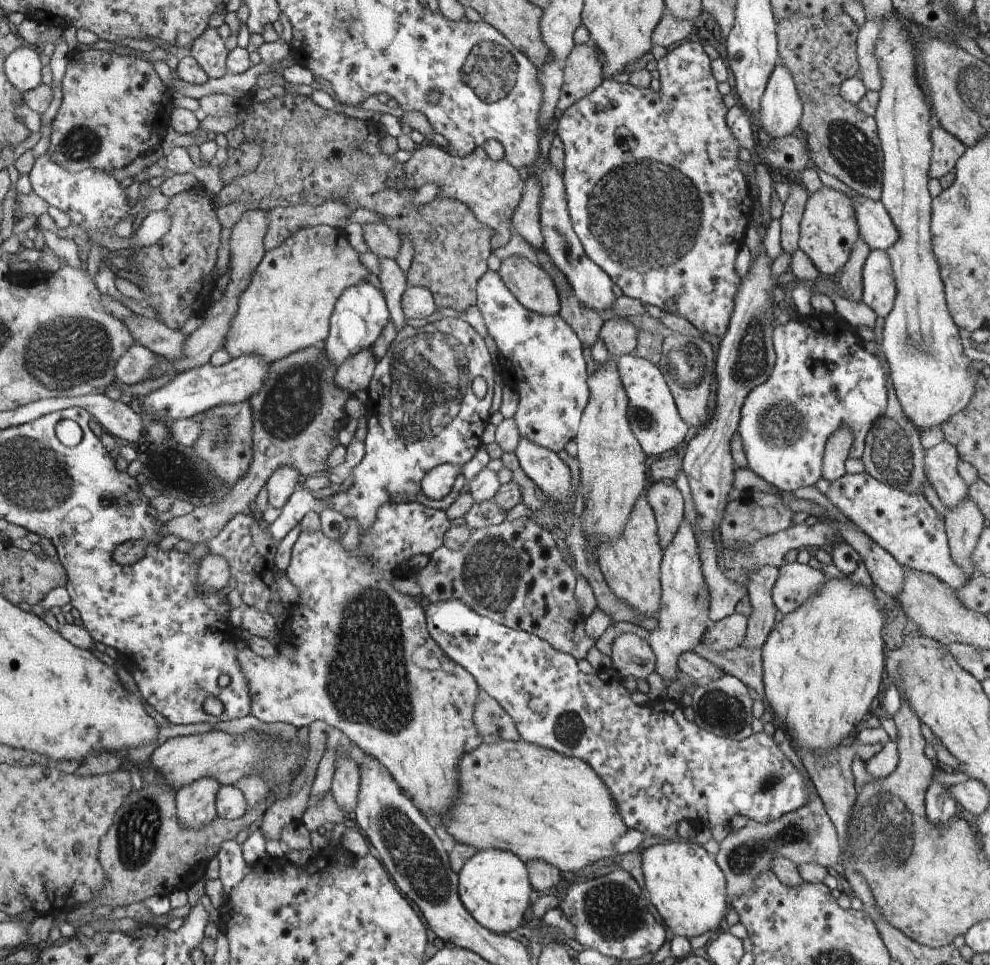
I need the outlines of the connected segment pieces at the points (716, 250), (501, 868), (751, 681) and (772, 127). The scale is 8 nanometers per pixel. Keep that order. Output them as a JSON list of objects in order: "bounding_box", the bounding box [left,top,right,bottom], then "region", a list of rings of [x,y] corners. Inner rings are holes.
[{"bounding_box":[556,40,752,337],"region":[[[688,40],[669,48],[667,54],[657,61],[660,72],[660,91],[651,88],[639,89],[628,83],[619,83],[614,80],[604,79],[592,94],[588,94],[580,101],[566,109],[556,122],[556,135],[560,136],[565,146],[564,157],[564,183],[566,198],[569,204],[569,216],[573,222],[573,229],[581,239],[586,255],[594,264],[598,264],[606,274],[610,275],[616,286],[620,286],[624,295],[638,299],[645,304],[658,306],[660,310],[686,318],[690,324],[704,334],[723,337],[728,332],[729,322],[732,320],[734,302],[738,288],[744,284],[738,276],[734,264],[738,256],[740,242],[734,236],[740,236],[748,224],[752,214],[752,198],[748,194],[746,178],[740,170],[738,160],[741,143],[734,138],[730,126],[726,126],[726,106],[720,96],[717,79],[710,72],[710,58],[706,56],[702,44],[688,42]]]},{"bounding_box":[461,849,533,935],"region":[[[502,849],[477,851],[462,865],[461,896],[466,910],[482,927],[498,934],[508,935],[516,930],[530,904],[533,883],[528,882],[528,866],[518,855]]]},{"bounding_box":[692,642,775,723],"region":[[[700,642],[695,645],[692,650],[706,660],[710,660],[712,664],[720,666],[724,674],[734,675],[739,678],[747,687],[756,690],[756,694],[760,696],[763,704],[766,706],[767,718],[775,723],[771,711],[767,708],[766,696],[764,696],[763,668],[762,668],[762,647],[761,648],[744,648],[739,646],[734,650],[726,650],[726,652],[714,652],[710,650],[710,646]]]},{"bounding_box":[758,62,802,138],"region":[[[778,62],[764,90],[758,112],[759,128],[770,138],[792,135],[802,118],[802,101],[790,70]]]}]

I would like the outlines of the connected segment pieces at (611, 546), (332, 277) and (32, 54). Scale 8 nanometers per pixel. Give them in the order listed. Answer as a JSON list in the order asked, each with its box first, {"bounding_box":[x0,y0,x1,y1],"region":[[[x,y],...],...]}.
[{"bounding_box":[594,496,665,618],"region":[[[644,496],[634,504],[622,536],[618,540],[598,544],[594,555],[608,588],[618,600],[626,602],[626,606],[646,618],[658,617],[661,609],[661,562],[665,558],[665,549],[662,548],[661,538],[658,538],[657,514]]]},{"bounding_box":[223,225,371,362],"region":[[[316,225],[302,228],[284,240],[278,248],[265,251],[262,262],[254,270],[250,284],[242,292],[238,300],[238,312],[232,320],[231,332],[226,336],[223,348],[230,352],[230,358],[235,359],[246,354],[258,354],[264,362],[274,362],[289,354],[304,350],[305,348],[321,345],[329,336],[332,328],[331,321],[338,298],[345,293],[346,288],[368,283],[371,271],[362,264],[360,252],[348,244],[342,228],[338,229],[328,225]]]},{"bounding_box":[5,44,42,93],"region":[[[25,44],[14,50],[6,58],[5,72],[18,92],[28,93],[32,88],[36,89],[42,80],[42,64],[38,52]]]}]

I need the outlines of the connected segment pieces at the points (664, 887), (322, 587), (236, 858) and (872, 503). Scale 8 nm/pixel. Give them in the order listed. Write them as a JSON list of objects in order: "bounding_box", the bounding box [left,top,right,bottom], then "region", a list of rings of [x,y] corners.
[{"bounding_box":[642,839,728,942],"region":[[[679,839],[650,846],[643,850],[642,870],[650,902],[670,927],[670,942],[674,936],[690,939],[718,931],[728,906],[725,872],[702,845]]]},{"bounding_box":[237,502,482,828],"region":[[[407,502],[385,504],[377,512],[374,526],[370,526],[366,530],[366,534],[360,534],[359,544],[354,550],[345,550],[338,540],[334,540],[326,536],[321,530],[318,532],[301,532],[291,550],[290,564],[285,570],[287,577],[298,589],[298,601],[295,607],[289,608],[292,622],[292,637],[294,637],[293,645],[295,646],[294,656],[292,660],[285,658],[282,654],[277,653],[272,658],[264,658],[255,655],[252,649],[244,642],[238,642],[237,658],[240,658],[242,672],[246,676],[249,683],[249,692],[253,696],[253,701],[250,706],[253,706],[252,714],[262,720],[262,722],[287,722],[294,724],[298,729],[302,726],[309,726],[314,720],[324,720],[329,725],[329,728],[338,728],[341,730],[344,739],[356,743],[366,755],[371,755],[378,762],[385,766],[398,786],[409,796],[409,798],[417,805],[418,810],[422,811],[426,818],[430,818],[430,822],[434,822],[434,826],[438,828],[444,827],[444,816],[456,802],[458,798],[458,790],[456,790],[456,782],[458,782],[458,766],[461,765],[462,757],[465,754],[474,752],[482,742],[482,735],[478,732],[477,726],[474,726],[474,710],[477,708],[478,694],[481,694],[481,689],[477,683],[477,679],[473,677],[465,669],[453,659],[449,657],[434,642],[432,635],[429,633],[428,623],[424,618],[424,610],[420,604],[416,604],[412,597],[404,595],[394,586],[394,572],[396,568],[402,566],[402,562],[418,556],[418,554],[430,555],[444,544],[445,534],[451,527],[448,515],[443,510],[433,509],[422,504]]]},{"bounding_box":[217,839,249,900],"region":[[[236,839],[226,840],[225,844],[221,846],[221,850],[217,854],[219,861],[219,879],[224,886],[226,892],[226,900],[234,890],[234,886],[238,884],[246,876],[249,869],[242,847]]]},{"bounding_box":[825,472,972,591],"region":[[[863,472],[862,474],[846,473],[842,478],[831,481],[828,493],[825,495],[828,496],[828,500],[832,504],[836,504],[842,510],[844,516],[850,518],[850,522],[860,528],[860,530],[864,530],[874,542],[878,543],[884,550],[887,550],[902,566],[934,574],[954,591],[964,588],[966,582],[971,579],[972,576],[966,576],[964,570],[958,564],[954,564],[954,560],[950,556],[945,522],[938,516],[936,510],[922,493],[910,494],[908,491],[904,492],[904,490],[892,488],[891,485],[887,486],[870,476],[867,472]]]}]

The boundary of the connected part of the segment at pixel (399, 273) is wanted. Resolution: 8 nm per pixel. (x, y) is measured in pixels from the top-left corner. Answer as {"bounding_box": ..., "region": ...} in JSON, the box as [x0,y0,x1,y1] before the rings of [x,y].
{"bounding_box":[379,258,408,332],"region":[[[379,258],[380,260],[380,284],[385,291],[385,301],[388,303],[389,310],[392,312],[391,320],[396,327],[396,332],[402,332],[407,326],[407,320],[404,316],[401,300],[402,295],[408,287],[406,274],[395,260],[388,258]]]}

